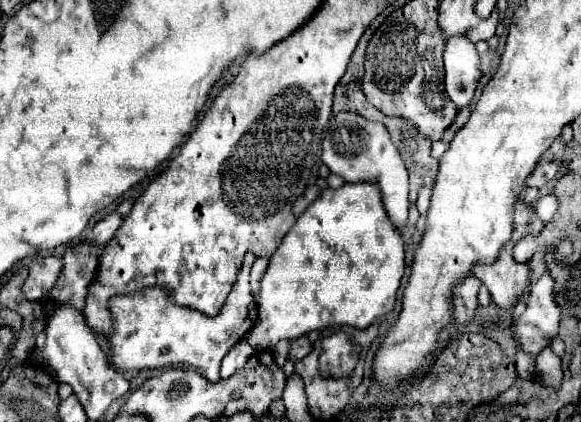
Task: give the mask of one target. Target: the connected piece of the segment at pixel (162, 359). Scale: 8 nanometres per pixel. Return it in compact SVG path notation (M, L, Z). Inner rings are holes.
M245 256L243 268L237 274L231 294L217 316L205 316L199 310L177 306L163 288L143 288L135 294L113 296L109 300L109 312L113 320L113 332L107 338L111 364L117 370L145 370L145 368L169 368L169 366L193 366L207 380L221 380L219 366L223 356L239 342L257 322L257 304L251 296L249 272L255 256Z

